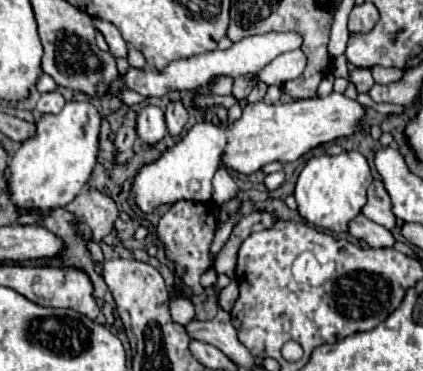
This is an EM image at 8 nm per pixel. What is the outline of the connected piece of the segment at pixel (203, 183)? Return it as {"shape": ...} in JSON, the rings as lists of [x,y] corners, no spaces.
{"shape":[[[332,92],[324,98],[306,98],[306,100],[294,100],[288,104],[266,104],[266,102],[256,102],[256,104],[246,104],[242,110],[242,116],[234,122],[228,124],[214,124],[214,122],[198,122],[194,124],[186,136],[176,142],[174,146],[166,148],[156,162],[144,164],[140,172],[134,176],[134,182],[130,186],[130,194],[134,196],[134,202],[140,212],[150,214],[156,212],[158,206],[162,204],[176,204],[180,200],[194,200],[194,202],[204,202],[210,200],[212,196],[212,176],[220,166],[226,166],[228,170],[234,170],[238,174],[252,174],[260,170],[262,166],[278,160],[282,164],[298,160],[304,152],[332,142],[340,136],[350,136],[354,126],[360,122],[364,116],[364,108],[356,100],[348,100],[344,94]]]}

